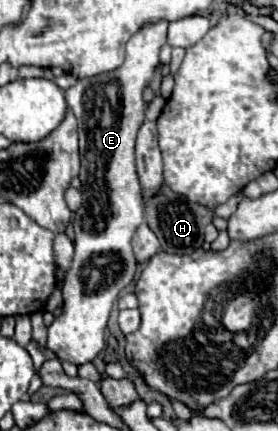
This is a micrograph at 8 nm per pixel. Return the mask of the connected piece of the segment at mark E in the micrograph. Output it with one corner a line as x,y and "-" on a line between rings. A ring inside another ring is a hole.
166,20
144,24
128,40
126,60
120,68
82,78
76,86
66,90
66,102
78,118
82,156
80,190
84,202
72,222
76,254
64,282
62,314
50,324
46,346
54,350
58,360
68,360
76,366
92,362
104,348
104,332
112,304
136,274
136,258
130,240
144,222
144,202
136,174
134,144
144,120
142,92
160,64
158,54
160,46
166,44
166,30

